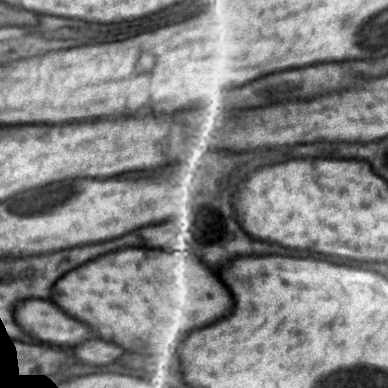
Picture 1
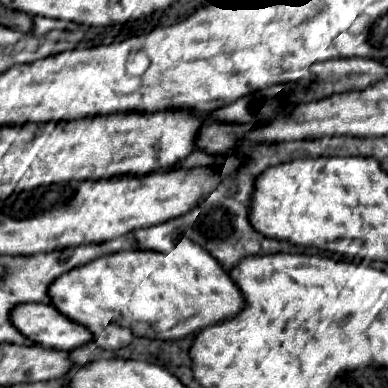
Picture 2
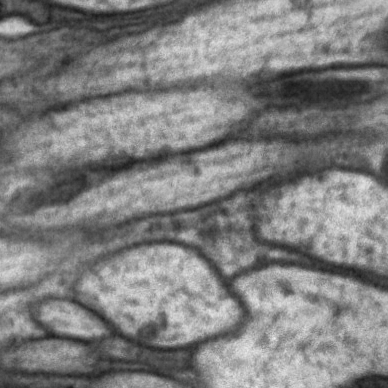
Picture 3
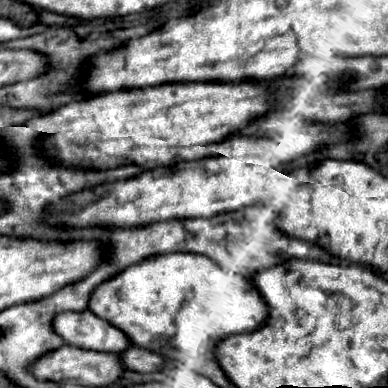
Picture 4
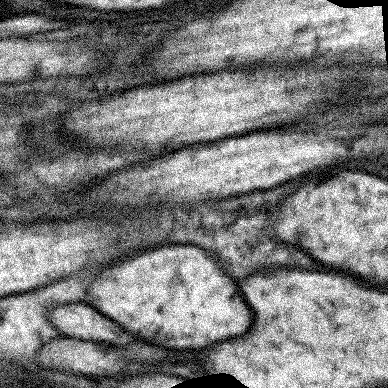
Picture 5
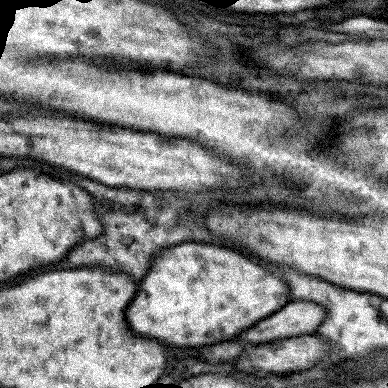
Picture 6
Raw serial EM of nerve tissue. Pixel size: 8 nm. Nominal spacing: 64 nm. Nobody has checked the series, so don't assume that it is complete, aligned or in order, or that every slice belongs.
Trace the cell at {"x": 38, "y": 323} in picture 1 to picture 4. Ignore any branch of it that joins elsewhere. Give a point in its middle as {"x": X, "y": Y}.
{"x": 77, "y": 329}

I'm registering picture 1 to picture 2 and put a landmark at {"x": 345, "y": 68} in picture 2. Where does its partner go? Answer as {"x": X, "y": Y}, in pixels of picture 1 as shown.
{"x": 337, "y": 70}

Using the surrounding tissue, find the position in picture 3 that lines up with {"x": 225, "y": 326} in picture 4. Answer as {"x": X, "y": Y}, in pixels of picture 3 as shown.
{"x": 208, "y": 332}

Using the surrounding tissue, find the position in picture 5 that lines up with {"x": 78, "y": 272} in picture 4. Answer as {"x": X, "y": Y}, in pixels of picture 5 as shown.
{"x": 67, "y": 262}

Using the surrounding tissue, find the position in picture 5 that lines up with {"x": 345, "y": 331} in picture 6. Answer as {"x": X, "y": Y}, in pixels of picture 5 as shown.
{"x": 34, "y": 334}

